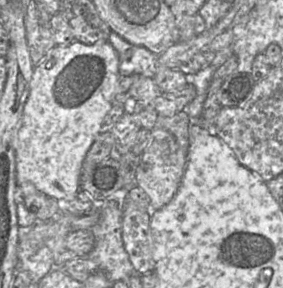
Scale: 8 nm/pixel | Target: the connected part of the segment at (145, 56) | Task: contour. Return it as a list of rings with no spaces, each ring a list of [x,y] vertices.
[[[114,32],[110,33],[108,42],[118,53],[121,77],[131,75],[154,77],[157,71],[158,55],[145,47],[129,43]]]

